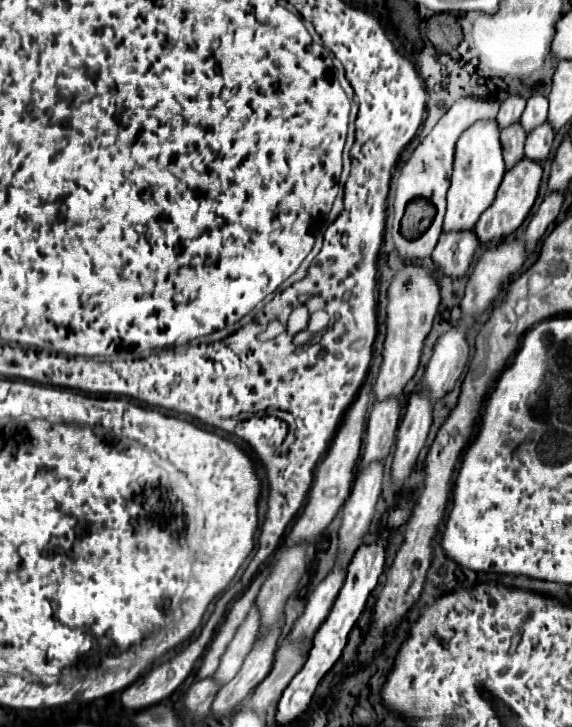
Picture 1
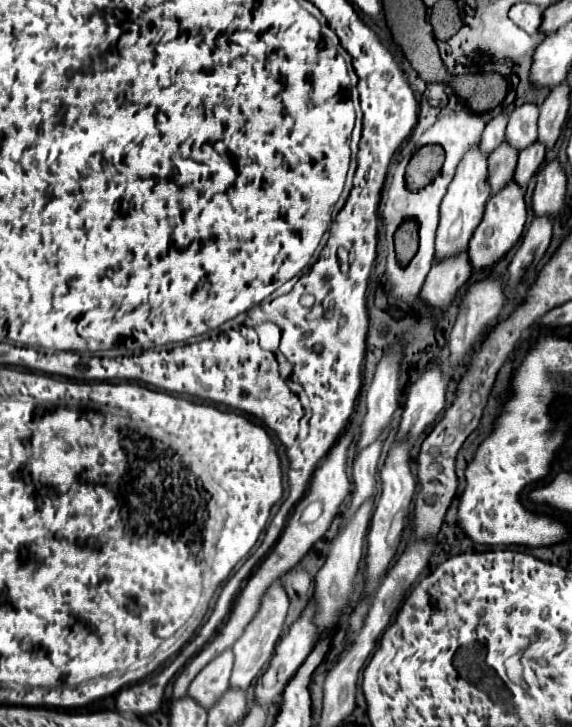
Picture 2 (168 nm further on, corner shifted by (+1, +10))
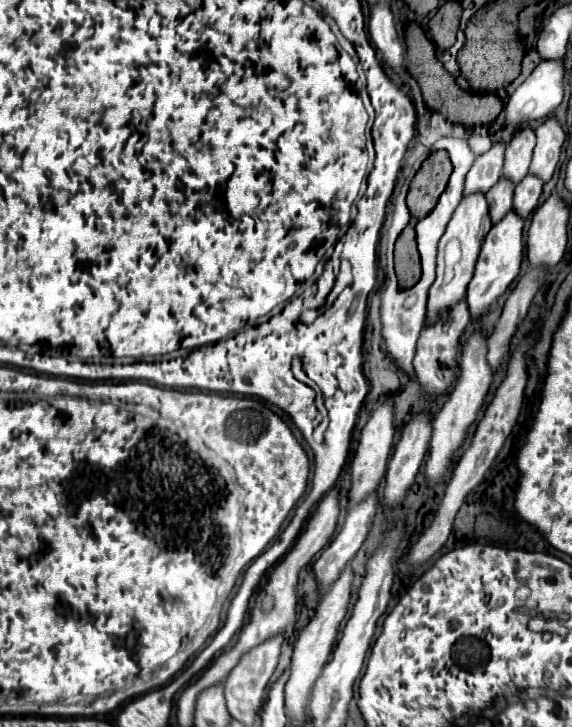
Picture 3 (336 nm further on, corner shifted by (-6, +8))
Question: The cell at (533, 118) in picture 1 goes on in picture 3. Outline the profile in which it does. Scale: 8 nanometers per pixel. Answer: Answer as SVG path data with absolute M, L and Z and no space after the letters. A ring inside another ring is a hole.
M520 128L514 132L504 158L504 176L518 184L526 174L536 146L536 134L532 128Z

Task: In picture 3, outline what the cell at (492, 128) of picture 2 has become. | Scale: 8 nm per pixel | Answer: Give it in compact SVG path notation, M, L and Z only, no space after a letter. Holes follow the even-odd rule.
M494 142L492 148L484 154L480 154L470 168L466 176L466 188L464 194L472 192L488 192L496 180L502 176L502 164L504 164L504 142Z

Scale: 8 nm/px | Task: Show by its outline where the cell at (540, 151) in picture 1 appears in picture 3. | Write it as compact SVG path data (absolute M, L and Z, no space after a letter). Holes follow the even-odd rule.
M534 174L524 176L524 180L520 180L520 184L516 184L514 210L522 218L526 218L538 206L538 198L542 194L542 186L544 186L544 182L538 176L534 176Z

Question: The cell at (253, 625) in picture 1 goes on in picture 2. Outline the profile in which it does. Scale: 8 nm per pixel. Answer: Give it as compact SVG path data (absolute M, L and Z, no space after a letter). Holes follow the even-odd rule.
M225 650L213 662L209 662L191 682L189 696L205 710L217 704L217 700L229 688L229 676L233 668L233 652Z

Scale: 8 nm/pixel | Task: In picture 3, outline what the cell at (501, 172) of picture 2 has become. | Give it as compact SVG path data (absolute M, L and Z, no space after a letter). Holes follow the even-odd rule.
M500 176L496 186L492 186L486 192L492 222L498 222L508 212L508 208L512 208L512 196L514 196L512 180L506 180L506 176Z

